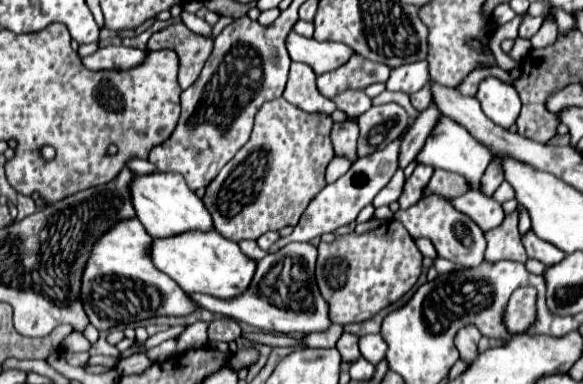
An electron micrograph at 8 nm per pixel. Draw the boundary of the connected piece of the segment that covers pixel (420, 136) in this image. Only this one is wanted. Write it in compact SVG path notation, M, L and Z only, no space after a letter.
M435 106L427 108L425 112L421 112L415 122L409 126L403 142L401 142L401 158L399 158L399 168L407 168L407 164L411 164L417 156L417 152L423 148L429 132L433 130L433 126L437 124L439 118L439 110Z

